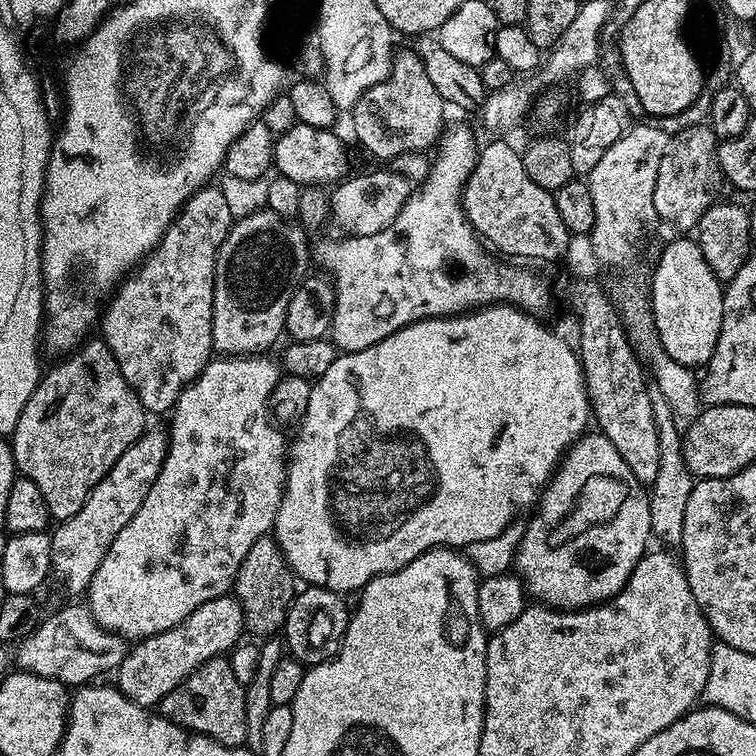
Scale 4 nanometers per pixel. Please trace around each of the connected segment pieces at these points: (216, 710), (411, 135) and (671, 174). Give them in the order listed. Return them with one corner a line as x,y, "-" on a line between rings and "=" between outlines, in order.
217,658
198,666
194,674
190,674
158,705
161,716
171,720
173,724
209,736
219,744
228,748
239,748
247,741
246,702
244,701
245,685
234,678
231,659
=
415,51
404,52
392,61
392,70
387,78
378,82
378,86
370,86
362,98
350,109
352,124
356,127
356,140
372,156
380,160
392,160
395,156
404,156
407,152
420,152
423,148
431,149
437,143
442,129
445,127
444,108
446,101
434,90
434,82
426,78
426,70
422,66
419,55
=
692,124
680,129
669,137
662,163
658,168
658,179
654,188
654,208
657,219
682,232
693,231
700,223
701,216
717,201
724,179
716,150
718,138
709,125

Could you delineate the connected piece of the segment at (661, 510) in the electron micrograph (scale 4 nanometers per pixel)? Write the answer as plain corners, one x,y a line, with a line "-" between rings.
649,379
647,384
650,406
653,407
654,426
657,427
658,450
661,451
661,461
658,462
658,475
650,486
648,505
650,506
650,524
652,536
673,546
679,545
682,534
682,524
685,522
686,505
690,500
695,477
685,464
683,454
683,437
673,410
662,393
662,388
656,380

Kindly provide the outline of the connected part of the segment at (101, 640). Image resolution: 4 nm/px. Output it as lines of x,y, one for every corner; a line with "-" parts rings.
83,603
68,604
65,608
58,609
53,616
48,616
45,620
43,617
31,635
23,639
20,646
21,648
15,649
14,652
14,664
17,669
33,672
42,678
57,680
65,686
84,686
103,677
100,676
103,672
111,673
120,667
120,663
124,661
124,656
129,649
124,637
115,636
112,632
105,632
102,626
98,626
98,622

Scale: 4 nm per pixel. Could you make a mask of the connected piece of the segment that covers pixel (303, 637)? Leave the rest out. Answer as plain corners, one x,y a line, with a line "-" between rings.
305,587
297,591
292,605
288,607
288,617
284,619
282,640
293,657
305,666
321,664
330,660
340,651
340,643
348,629
350,608
344,605
345,597
329,588

